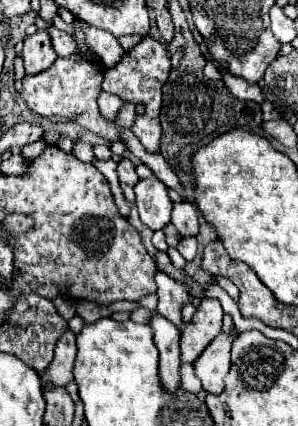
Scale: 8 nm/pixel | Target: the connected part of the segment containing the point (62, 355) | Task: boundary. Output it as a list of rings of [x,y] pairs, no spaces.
[[[67,330],[63,338],[59,338],[55,348],[55,358],[41,374],[41,384],[59,388],[73,380],[73,360],[75,360],[75,334]]]

